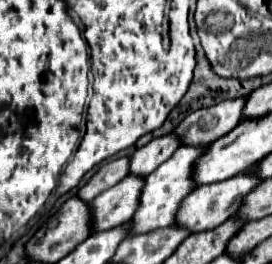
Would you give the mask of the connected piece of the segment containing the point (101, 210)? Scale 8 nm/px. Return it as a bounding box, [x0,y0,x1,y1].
[90,175,146,231]

